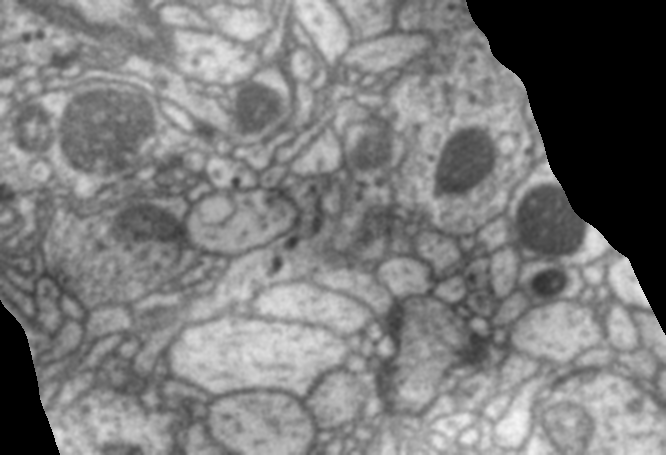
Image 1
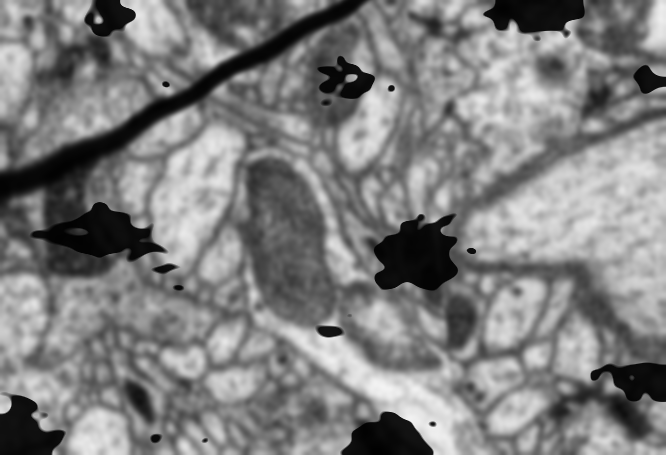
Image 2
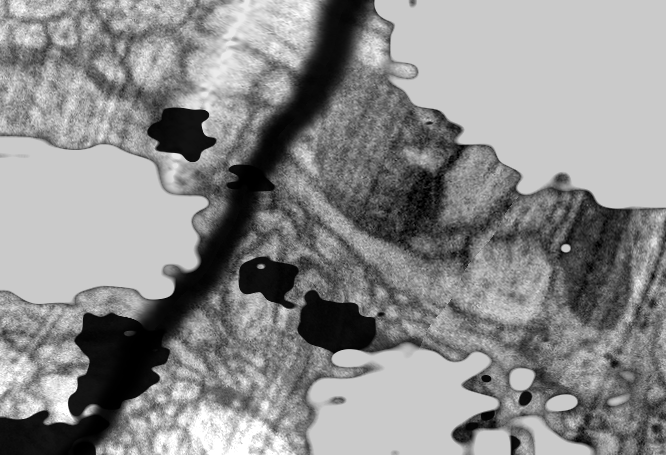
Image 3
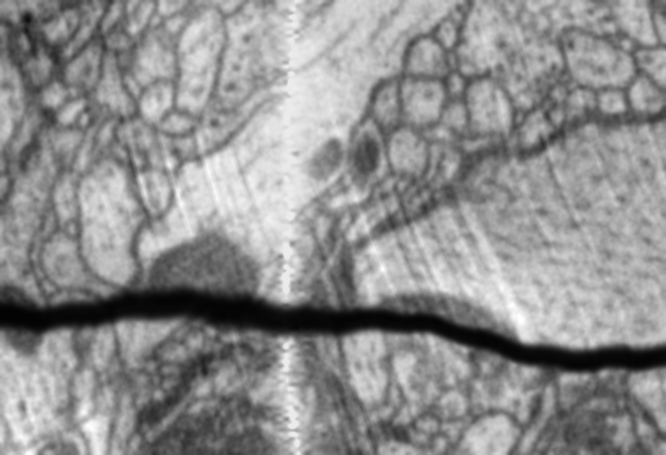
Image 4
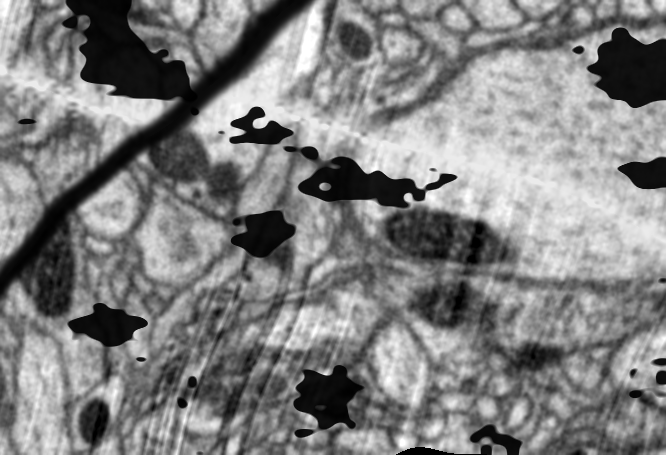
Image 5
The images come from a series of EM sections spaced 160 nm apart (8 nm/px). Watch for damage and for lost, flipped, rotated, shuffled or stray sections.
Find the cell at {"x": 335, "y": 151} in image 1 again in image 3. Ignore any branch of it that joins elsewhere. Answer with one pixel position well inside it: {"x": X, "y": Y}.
{"x": 277, "y": 90}

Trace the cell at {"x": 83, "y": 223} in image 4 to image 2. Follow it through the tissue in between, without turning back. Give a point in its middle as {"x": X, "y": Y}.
{"x": 200, "y": 182}

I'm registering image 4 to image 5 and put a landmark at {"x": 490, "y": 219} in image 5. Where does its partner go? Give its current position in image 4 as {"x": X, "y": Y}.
{"x": 450, "y": 295}

